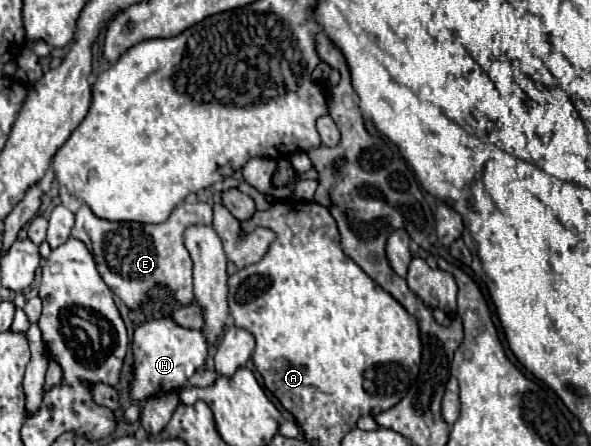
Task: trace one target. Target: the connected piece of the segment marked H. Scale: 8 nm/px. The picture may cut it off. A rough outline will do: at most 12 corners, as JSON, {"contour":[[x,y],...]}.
{"contour":[[170,318],[132,338],[136,400],[178,392],[208,356]]}

